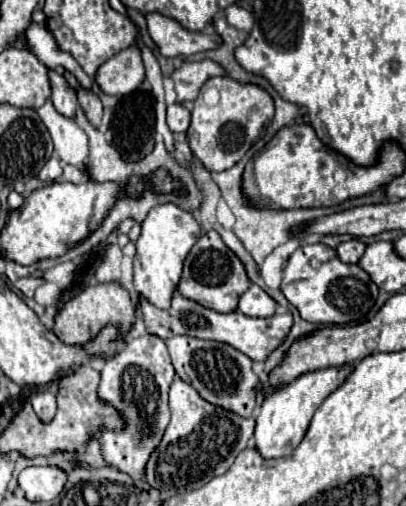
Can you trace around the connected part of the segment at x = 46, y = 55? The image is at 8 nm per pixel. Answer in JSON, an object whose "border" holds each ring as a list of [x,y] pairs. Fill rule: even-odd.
{"border":[[[31,23],[25,35],[27,35],[29,47],[31,47],[33,53],[39,57],[39,61],[43,61],[47,67],[57,67],[57,65],[65,67],[69,73],[73,73],[73,75],[77,77],[77,81],[79,81],[79,85],[81,85],[83,89],[91,91],[93,79],[91,79],[87,73],[83,73],[83,69],[79,67],[79,63],[77,63],[69,53],[63,53],[63,51],[57,49],[55,39],[51,37],[49,29],[45,27],[45,23],[41,23],[41,25]]]}

